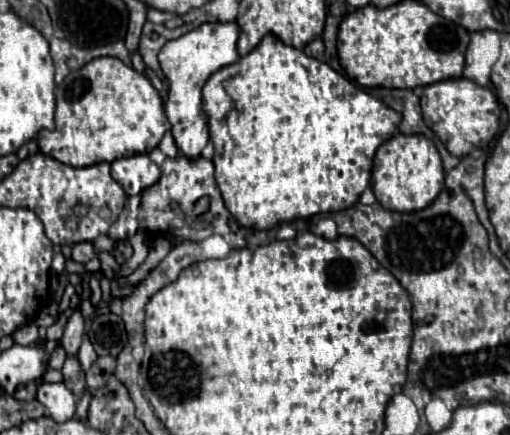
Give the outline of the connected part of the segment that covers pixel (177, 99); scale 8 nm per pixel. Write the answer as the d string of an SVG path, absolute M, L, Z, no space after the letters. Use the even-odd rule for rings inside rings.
M234 21L232 23L204 23L196 27L194 31L174 41L168 41L162 47L162 53L158 55L160 67L168 81L168 101L166 101L164 111L172 125L176 147L188 159L200 157L202 149L208 143L208 125L206 125L206 117L202 115L202 87L212 73L216 73L224 65L238 61L236 41L238 41L238 25Z

